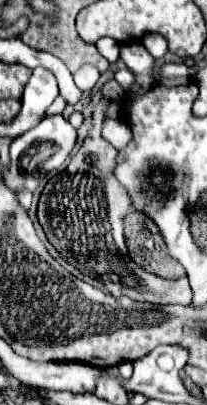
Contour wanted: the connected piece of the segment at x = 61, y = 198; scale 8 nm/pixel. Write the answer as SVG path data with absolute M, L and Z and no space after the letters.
M101 97L91 113L91 129L83 139L79 151L73 155L65 171L53 175L39 199L39 223L47 233L47 239L55 249L81 273L101 281L113 297L127 295L133 301L153 305L189 305L191 287L189 279L163 279L141 265L137 265L127 249L123 221L133 205L129 191L115 179L113 169L117 165L117 149L103 139L101 127L107 121L107 109L111 97Z

